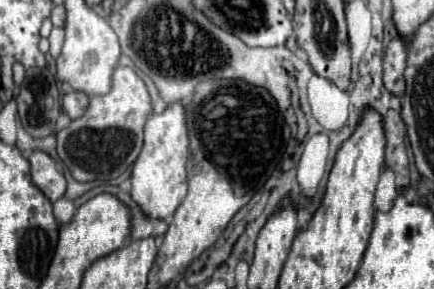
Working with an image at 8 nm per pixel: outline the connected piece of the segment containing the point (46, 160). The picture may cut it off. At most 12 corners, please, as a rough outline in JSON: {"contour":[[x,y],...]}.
{"contour":[[45,151],[29,157],[31,179],[55,203],[67,181]]}

